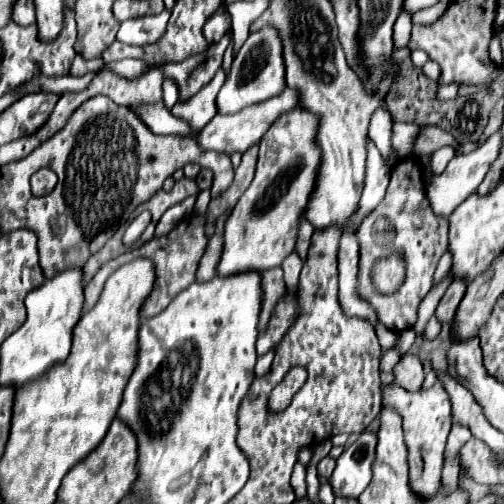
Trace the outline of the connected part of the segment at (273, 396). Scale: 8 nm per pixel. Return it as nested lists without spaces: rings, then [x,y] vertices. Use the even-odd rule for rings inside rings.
[[[292,368],[288,372],[288,376],[284,376],[284,380],[270,392],[270,396],[268,396],[268,412],[286,410],[290,406],[294,394],[302,388],[304,382],[306,382],[304,368]]]

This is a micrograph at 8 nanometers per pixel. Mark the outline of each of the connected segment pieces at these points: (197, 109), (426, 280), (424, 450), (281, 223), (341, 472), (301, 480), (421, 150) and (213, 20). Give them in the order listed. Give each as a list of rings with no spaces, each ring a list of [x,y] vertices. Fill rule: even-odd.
[[[220,68],[216,72],[216,76],[212,78],[212,82],[206,84],[196,96],[192,96],[188,102],[176,102],[176,106],[172,108],[172,114],[192,122],[192,126],[196,130],[204,128],[204,124],[210,122],[218,114],[216,96],[218,96],[218,90],[222,84],[224,84],[224,72]]]
[[[416,160],[398,162],[390,172],[390,186],[384,202],[364,218],[368,226],[366,242],[360,250],[360,294],[372,304],[372,308],[376,308],[380,324],[392,332],[402,332],[416,324],[418,306],[430,292],[438,260],[448,248],[448,220],[430,210],[420,170],[422,168]],[[374,224],[382,224],[382,234],[378,226],[374,228]],[[394,252],[398,252],[410,268],[406,268],[406,278],[394,294],[382,294],[372,286],[372,268],[374,262],[392,256]]]
[[[436,382],[430,390],[422,392],[404,392],[400,386],[392,386],[392,392],[388,392],[388,404],[392,404],[392,408],[396,408],[404,418],[404,440],[408,446],[412,492],[424,500],[430,500],[438,494],[440,488],[440,472],[444,462],[442,454],[452,426],[448,394],[440,382]]]
[[[308,110],[288,112],[288,116],[280,116],[280,120],[276,120],[276,124],[264,134],[264,140],[260,140],[256,176],[250,188],[240,196],[230,218],[226,220],[224,252],[216,268],[220,276],[232,276],[236,272],[246,272],[246,270],[270,270],[272,266],[280,266],[284,258],[294,252],[298,228],[300,228],[300,216],[306,212],[310,194],[316,188],[316,178],[318,178],[318,168],[322,158],[322,152],[316,140],[318,124],[320,124],[320,116]]]
[[[362,432],[352,446],[348,446],[336,460],[330,476],[334,496],[358,498],[372,478],[372,464],[376,452],[376,432]]]
[[[298,462],[294,472],[292,472],[292,488],[296,498],[304,498],[306,496],[306,468]]]
[[[422,126],[414,152],[416,154],[432,154],[442,146],[452,146],[458,152],[458,142],[448,132],[440,130],[436,126]]]
[[[217,12],[208,19],[202,32],[207,42],[211,45],[220,41],[220,38],[226,33],[229,27],[231,27],[230,14],[227,13],[224,15]]]

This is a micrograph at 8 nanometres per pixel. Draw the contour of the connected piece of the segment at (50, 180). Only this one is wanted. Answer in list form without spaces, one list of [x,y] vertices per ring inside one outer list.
[[[40,169],[30,178],[31,191],[35,196],[45,196],[56,186],[56,174],[50,169]]]

